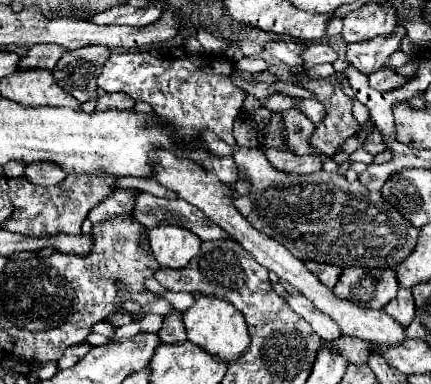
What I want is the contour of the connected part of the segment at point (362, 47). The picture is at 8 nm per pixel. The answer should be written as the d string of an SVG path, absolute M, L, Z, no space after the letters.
M398 26L392 34L372 38L368 42L358 42L358 44L348 44L346 58L352 62L354 68L358 68L362 74L372 74L380 70L388 56L396 50L400 50L400 40L404 38L404 28Z

